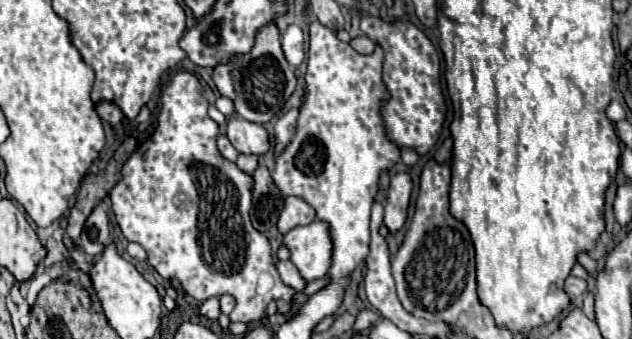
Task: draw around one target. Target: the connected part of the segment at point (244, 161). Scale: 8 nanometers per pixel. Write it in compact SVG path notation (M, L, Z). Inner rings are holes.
M238 155L236 165L238 165L244 173L252 175L252 173L254 173L254 169L258 167L258 157L256 157L256 155Z

